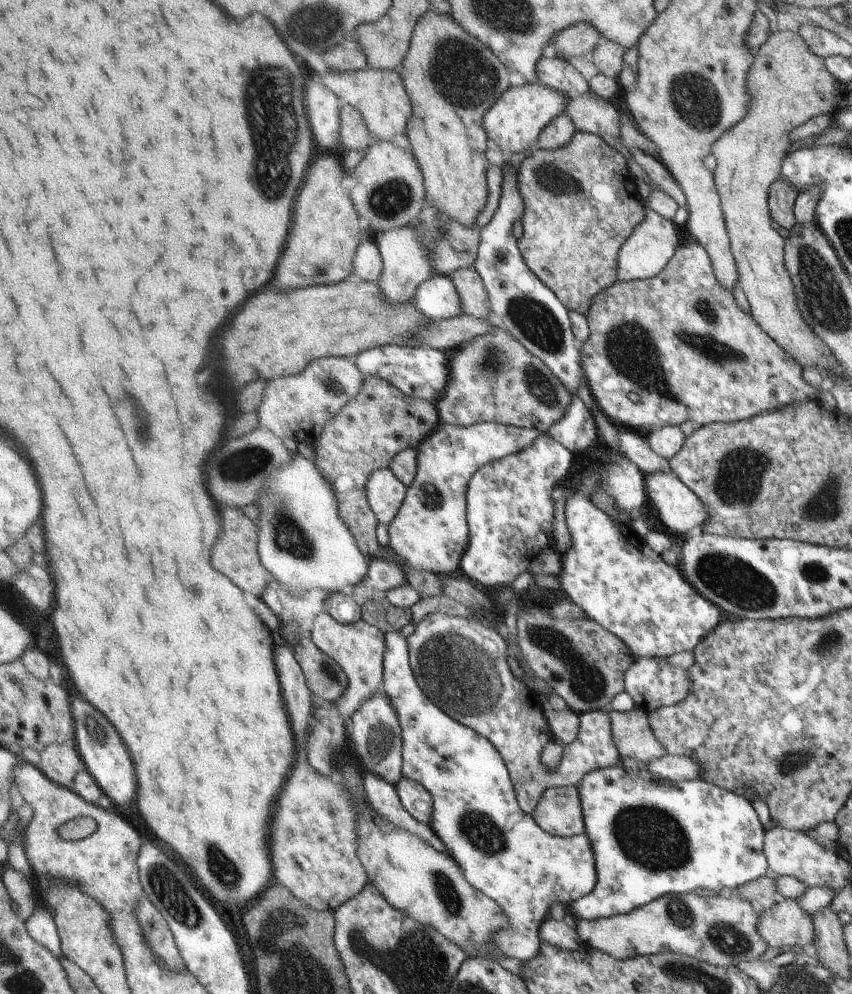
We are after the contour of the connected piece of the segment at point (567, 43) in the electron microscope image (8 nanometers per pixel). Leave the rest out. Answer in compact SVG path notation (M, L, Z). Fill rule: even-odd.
M580 21L570 28L565 28L555 36L554 43L558 49L558 56L567 60L572 56L580 56L592 52L602 38L601 32L588 21Z

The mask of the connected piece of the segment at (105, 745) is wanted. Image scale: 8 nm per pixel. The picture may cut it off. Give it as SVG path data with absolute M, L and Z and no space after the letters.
M74 701L74 714L77 716L78 740L82 758L86 761L89 771L99 782L107 796L110 796L118 806L130 806L138 796L138 776L132 754L124 744L116 726L90 702Z

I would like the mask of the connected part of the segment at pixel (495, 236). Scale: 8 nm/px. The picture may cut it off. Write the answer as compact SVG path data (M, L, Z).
M503 164L504 194L500 208L490 223L481 230L481 250L474 268L488 289L488 300L494 324L501 326L557 376L567 391L577 395L578 385L585 378L581 365L581 349L575 345L568 309L532 271L523 259L512 235L512 226L523 218L525 202L519 189L519 170Z

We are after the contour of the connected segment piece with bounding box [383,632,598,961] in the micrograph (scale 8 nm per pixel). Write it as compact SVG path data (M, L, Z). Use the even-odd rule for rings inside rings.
M389 632L385 637L385 654L384 654L384 693L389 697L390 704L393 705L394 712L397 714L397 719L401 725L401 748L404 750L404 764L402 766L402 773L404 777L415 780L421 784L433 796L433 816L431 829L438 835L438 838L446 845L447 852L450 857L463 870L469 883L480 892L486 893L492 900L495 900L501 909L507 914L509 920L509 928L501 929L493 935L493 942L490 946L497 950L497 953L502 953L506 957L518 958L518 960L529 961L536 959L541 952L540 928L546 916L549 914L549 908L553 903L571 903L572 901L581 899L583 896L589 894L597 886L596 871L597 865L595 854L591 846L588 835L584 832L581 835L572 835L571 837L561 837L558 835L551 835L549 832L543 831L538 823L533 819L533 815L526 814L517 801L517 794L513 787L509 775L508 764L499 752L498 748L492 744L485 736L474 732L474 729L463 725L461 721L454 720L443 709L438 708L433 701L426 696L425 691L417 684L417 679L413 675L413 669L409 663L409 645L406 637L401 635L401 632Z

